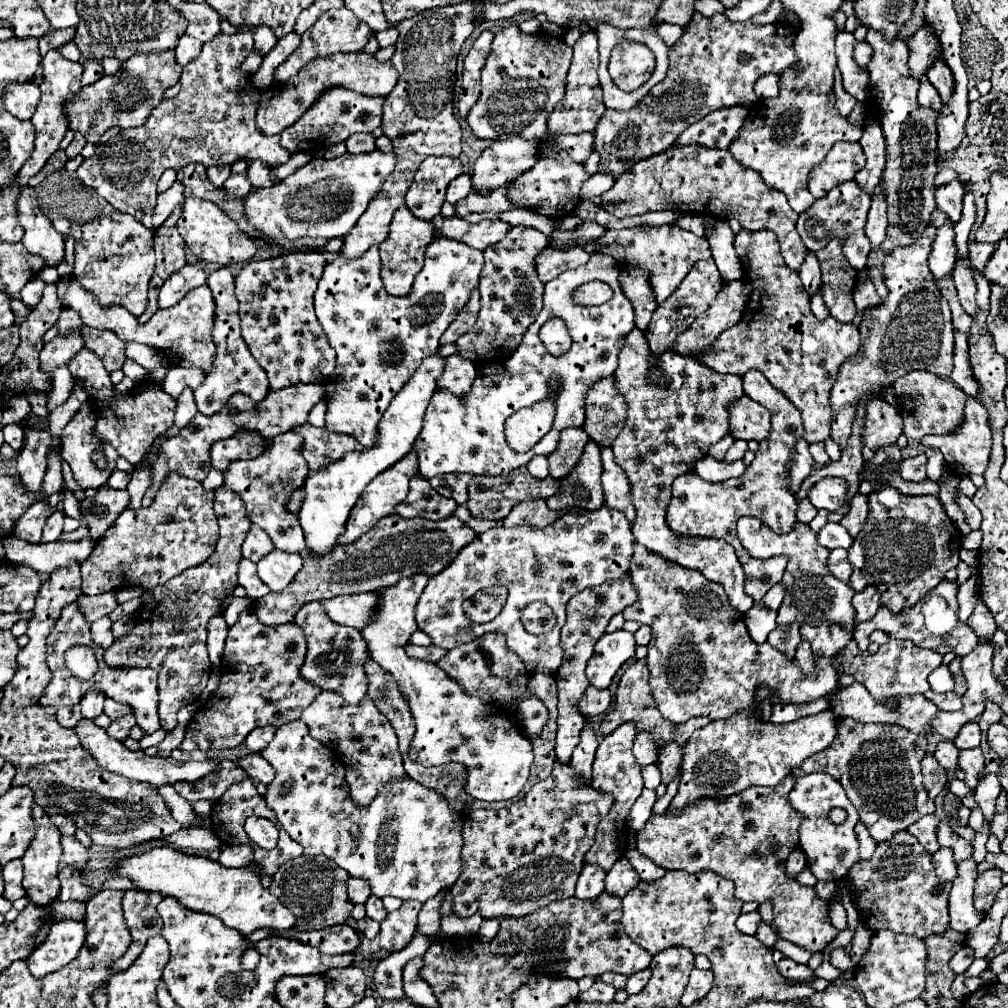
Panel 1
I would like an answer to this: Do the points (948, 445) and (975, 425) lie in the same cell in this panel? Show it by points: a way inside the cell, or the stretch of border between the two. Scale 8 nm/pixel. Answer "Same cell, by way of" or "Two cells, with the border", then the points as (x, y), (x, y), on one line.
Same cell, by way of (966, 441)

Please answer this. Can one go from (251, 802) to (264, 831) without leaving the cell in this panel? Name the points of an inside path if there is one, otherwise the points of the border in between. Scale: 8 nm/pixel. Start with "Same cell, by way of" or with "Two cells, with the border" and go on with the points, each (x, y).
Two cells, with the border (252, 846), (252, 841), (248, 838), (244, 828), (244, 824), (249, 817), (264, 817), (277, 824)

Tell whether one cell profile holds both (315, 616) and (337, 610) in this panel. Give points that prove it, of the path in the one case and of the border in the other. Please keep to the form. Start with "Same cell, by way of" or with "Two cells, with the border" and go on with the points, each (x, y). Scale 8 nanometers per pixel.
Two cells, with the border (321, 601), (323, 607), (325, 608), (325, 611), (327, 612), (327, 615), (334, 622), (361, 631)

